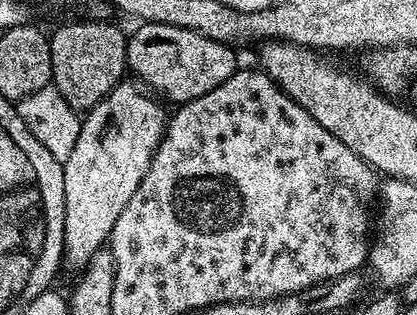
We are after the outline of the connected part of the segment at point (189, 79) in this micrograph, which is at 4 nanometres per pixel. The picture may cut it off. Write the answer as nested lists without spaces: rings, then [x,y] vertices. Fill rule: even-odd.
[[[141,23],[139,27],[140,29],[136,33],[128,36],[127,71],[131,75],[133,72],[137,76],[135,79],[145,89],[155,93],[157,97],[163,98],[165,101],[173,100],[173,105],[179,106],[194,98],[202,98],[202,94],[210,94],[210,90],[214,90],[214,86],[222,86],[222,82],[226,82],[226,78],[230,78],[238,71],[236,56],[232,53],[235,51],[227,44],[214,42],[194,30],[182,30],[178,26]]]

